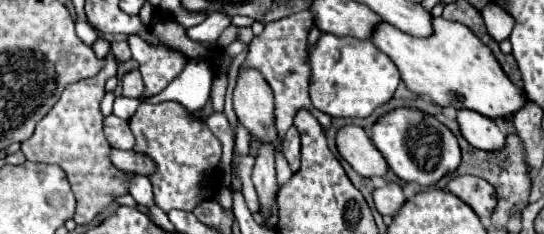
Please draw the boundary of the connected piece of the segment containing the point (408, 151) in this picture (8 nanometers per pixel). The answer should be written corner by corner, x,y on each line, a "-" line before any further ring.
395,108
383,114
373,124
373,144
385,156
389,168
405,182
417,182
423,188
433,186
443,176
453,174
461,162
461,148
453,132
441,124
435,116
413,110
413,108

